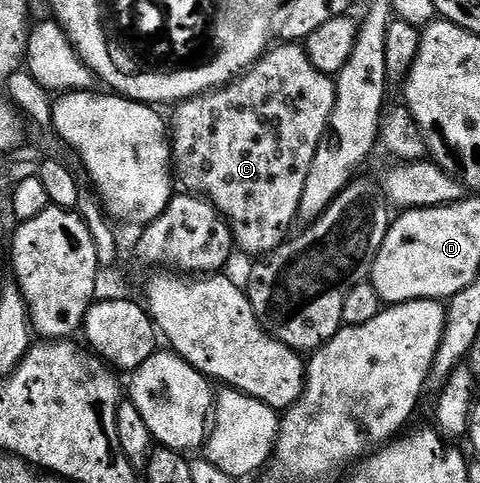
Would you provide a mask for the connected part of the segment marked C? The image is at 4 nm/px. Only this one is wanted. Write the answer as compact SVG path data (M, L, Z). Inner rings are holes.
M276 44L228 85L188 98L175 107L176 119L170 122L170 141L179 181L181 178L189 191L199 192L215 202L227 218L239 249L241 246L248 254L263 256L285 241L292 221L297 221L302 188L306 188L310 164L314 164L314 156L328 133L335 103L333 75L318 72L303 45Z

